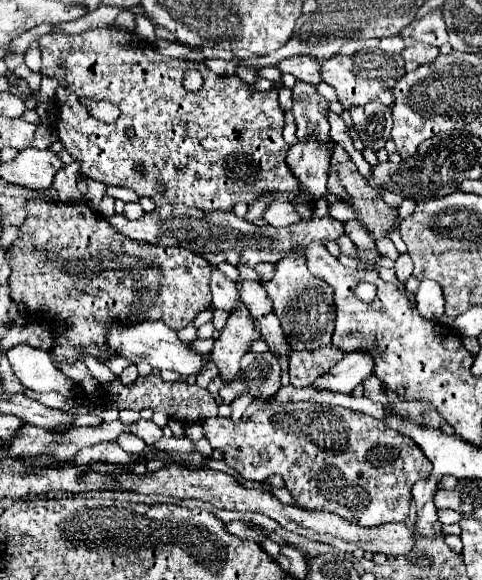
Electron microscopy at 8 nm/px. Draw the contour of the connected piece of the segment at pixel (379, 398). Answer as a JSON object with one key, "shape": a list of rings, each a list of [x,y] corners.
{"shape":[[[371,374],[369,378],[365,378],[363,386],[365,386],[365,398],[369,398],[369,400],[373,400],[373,402],[387,404],[387,396],[385,396],[383,384],[381,384],[381,380],[379,380],[375,374]]]}

